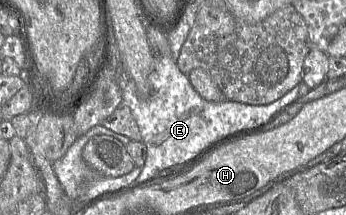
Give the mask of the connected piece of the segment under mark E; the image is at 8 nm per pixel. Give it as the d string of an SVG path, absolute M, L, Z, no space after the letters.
M156 56L155 68L149 75L152 93L148 99L137 95L134 81L124 69L122 79L122 103L129 107L139 127L142 142L147 148L147 157L141 173L135 181L142 181L175 163L184 161L212 140L234 130L265 122L282 105L298 99L300 84L278 100L266 105L250 105L224 100L210 102L202 98L192 86L187 75L182 73L172 56Z

